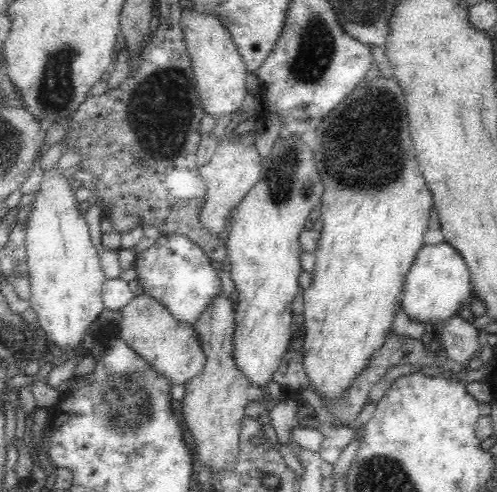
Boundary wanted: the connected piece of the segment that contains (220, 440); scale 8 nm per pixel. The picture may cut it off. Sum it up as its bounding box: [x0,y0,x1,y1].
[182,293,248,474]

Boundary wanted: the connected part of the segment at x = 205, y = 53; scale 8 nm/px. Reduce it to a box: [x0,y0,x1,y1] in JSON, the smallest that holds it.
[180,8,247,119]

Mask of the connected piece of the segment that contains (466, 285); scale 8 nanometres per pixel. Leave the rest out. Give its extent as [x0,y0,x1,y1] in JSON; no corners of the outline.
[399,242,472,325]

